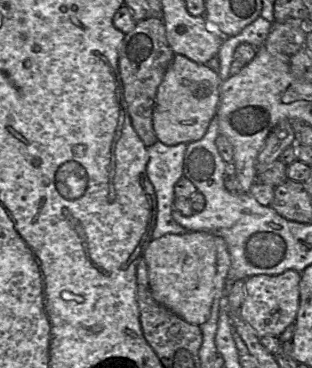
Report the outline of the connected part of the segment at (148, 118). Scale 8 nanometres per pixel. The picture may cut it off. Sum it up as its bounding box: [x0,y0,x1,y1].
[118,17,175,147]

